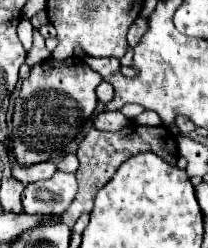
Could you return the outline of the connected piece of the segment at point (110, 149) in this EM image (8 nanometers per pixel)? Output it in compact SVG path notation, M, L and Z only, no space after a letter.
M132 124L132 126L126 126L126 128L118 130L118 132L102 132L102 130L92 128L86 134L86 138L80 142L80 148L78 148L78 160L80 160L80 168L76 172L78 194L76 194L74 202L70 204L70 208L62 214L62 222L72 228L80 214L90 212L92 210L92 204L94 204L96 192L114 176L114 172L118 170L118 166L122 162L126 162L130 156L134 156L138 152L154 152L160 158L164 158L170 166L174 166L176 160L178 160L176 138L174 138L174 134L166 126L152 128L152 126Z

